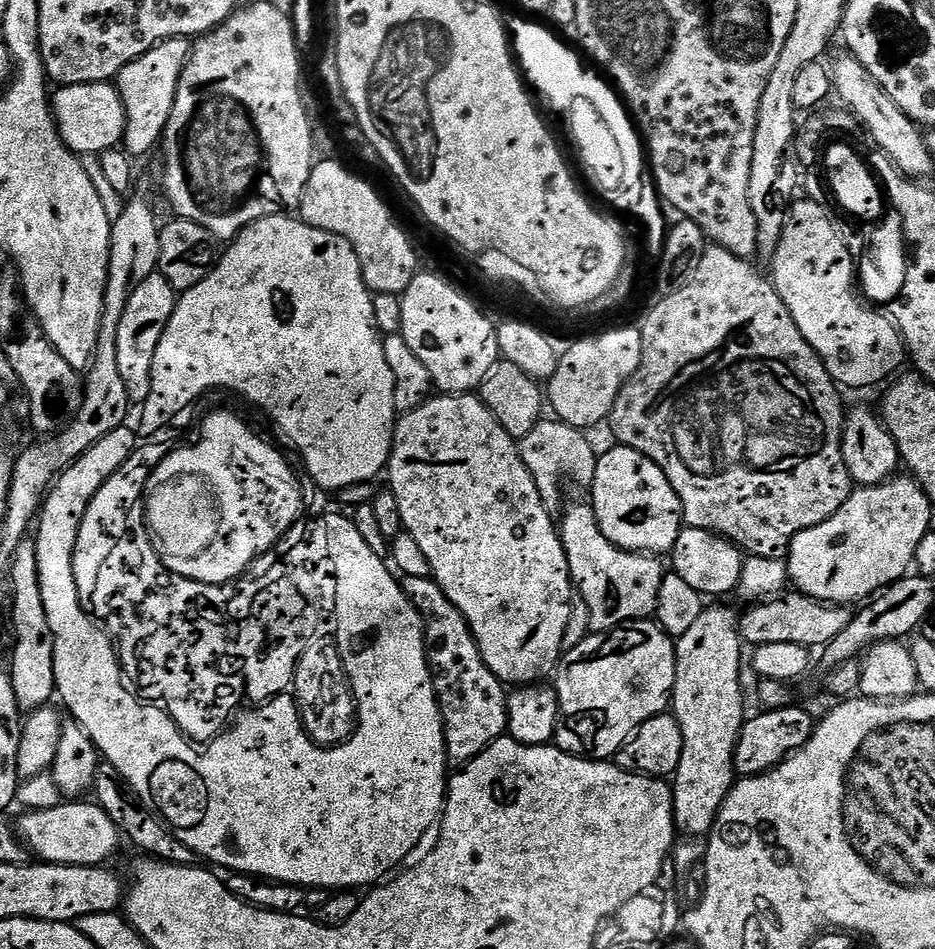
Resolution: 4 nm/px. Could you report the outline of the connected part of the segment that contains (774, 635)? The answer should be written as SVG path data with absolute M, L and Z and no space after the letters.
M795 590L785 591L767 602L756 602L745 608L748 608L742 612L742 640L745 645L794 642L809 650L823 649L831 640L838 638L838 634L850 626L854 615L851 607L826 604Z

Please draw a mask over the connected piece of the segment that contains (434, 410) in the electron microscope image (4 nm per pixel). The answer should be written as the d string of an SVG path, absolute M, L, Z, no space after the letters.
M436 394L422 406L412 412L405 412L396 421L396 439L392 442L392 457L388 460L386 477L390 483L390 491L398 498L398 510L402 510L404 531L414 537L422 554L426 554L426 562L430 562L431 579L454 602L454 606L466 618L472 637L476 639L478 650L486 662L486 666L499 680L508 686L535 685L543 681L543 676L551 677L555 673L562 653L565 651L564 635L570 622L571 598L574 595L572 575L568 569L568 559L564 544L560 540L557 521L553 513L545 506L542 495L538 492L534 478L526 463L520 457L517 441L513 440L506 430L502 430L502 422L494 418L479 395L476 394Z

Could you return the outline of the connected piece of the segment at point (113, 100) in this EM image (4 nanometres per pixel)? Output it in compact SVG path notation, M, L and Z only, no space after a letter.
M115 83L66 84L55 89L51 101L56 129L71 152L81 157L91 156L117 147L123 141L126 114Z

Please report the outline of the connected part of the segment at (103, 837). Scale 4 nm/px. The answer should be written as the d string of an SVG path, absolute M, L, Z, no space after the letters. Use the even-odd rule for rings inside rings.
M61 802L50 810L34 810L33 812L24 810L20 817L14 820L14 831L21 844L29 853L32 852L37 861L46 864L65 864L66 866L104 866L109 863L108 859L119 850L122 845L122 833L114 818L106 814L99 804L89 802Z

